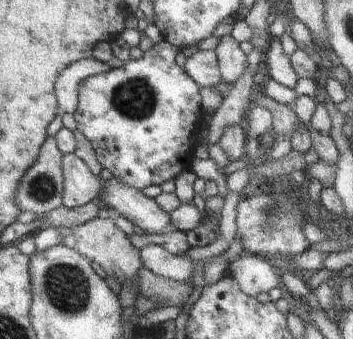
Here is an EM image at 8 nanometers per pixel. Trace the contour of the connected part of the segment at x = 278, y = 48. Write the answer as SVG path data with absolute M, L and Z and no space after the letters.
M275 38L272 46L265 53L264 59L268 64L271 79L292 89L298 87L299 73L296 71L289 53L282 47L282 41Z

